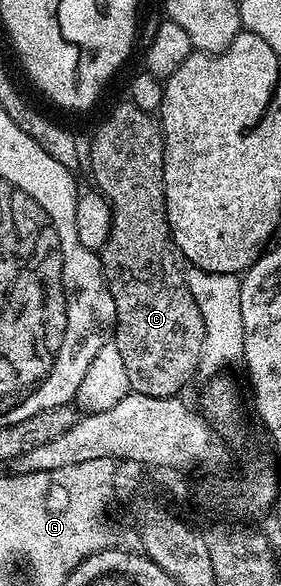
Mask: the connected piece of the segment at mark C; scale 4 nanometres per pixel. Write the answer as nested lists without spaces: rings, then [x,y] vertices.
[[[130,101],[123,102],[118,104],[105,117],[104,124],[96,131],[96,136],[92,135],[90,139],[92,145],[90,175],[92,175],[93,181],[96,182],[93,183],[95,190],[99,191],[104,196],[104,200],[112,207],[110,233],[103,247],[98,252],[100,256],[100,268],[104,270],[104,286],[112,298],[114,341],[118,345],[118,357],[120,358],[122,375],[126,380],[127,386],[129,383],[132,386],[129,388],[137,395],[171,399],[181,394],[180,390],[195,377],[196,370],[198,372],[201,370],[202,360],[204,358],[204,322],[202,321],[202,313],[198,313],[198,301],[194,301],[194,297],[188,288],[186,260],[174,241],[172,231],[168,228],[168,210],[166,209],[166,197],[164,196],[164,131],[160,127],[155,114],[138,109]]]

